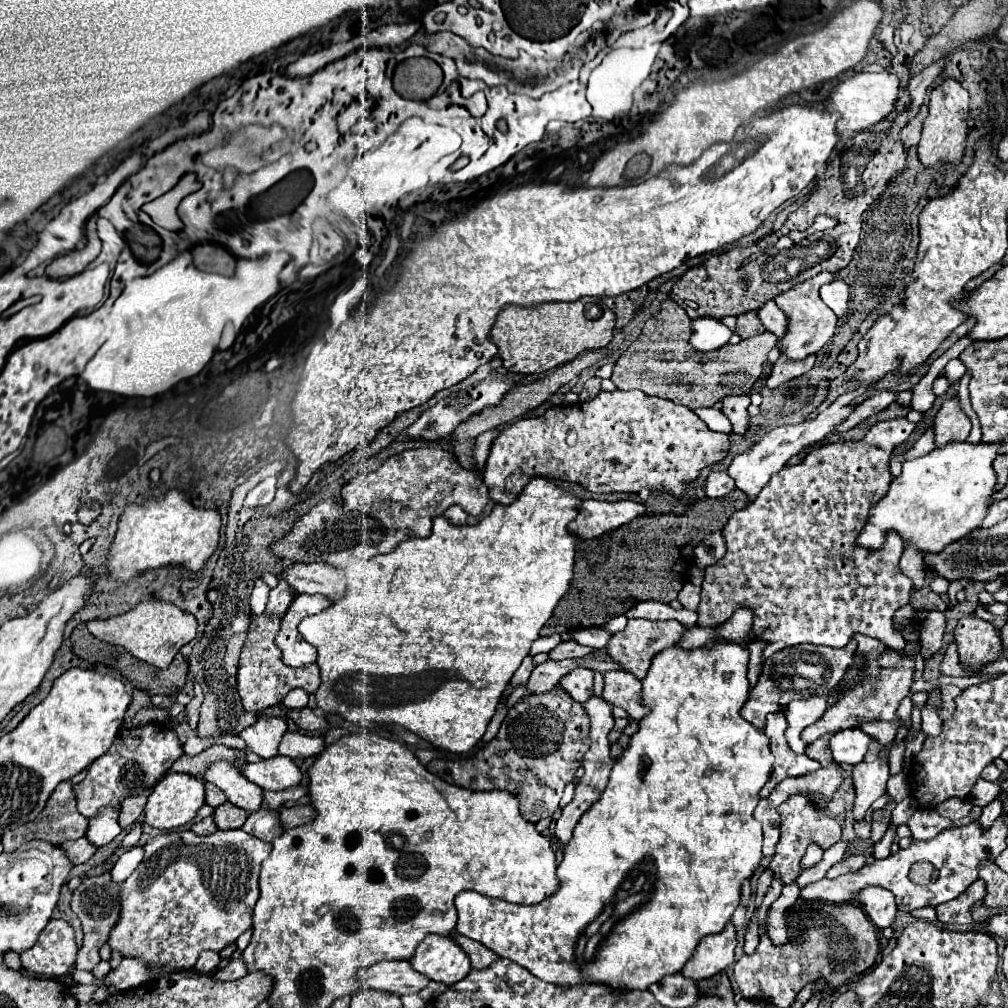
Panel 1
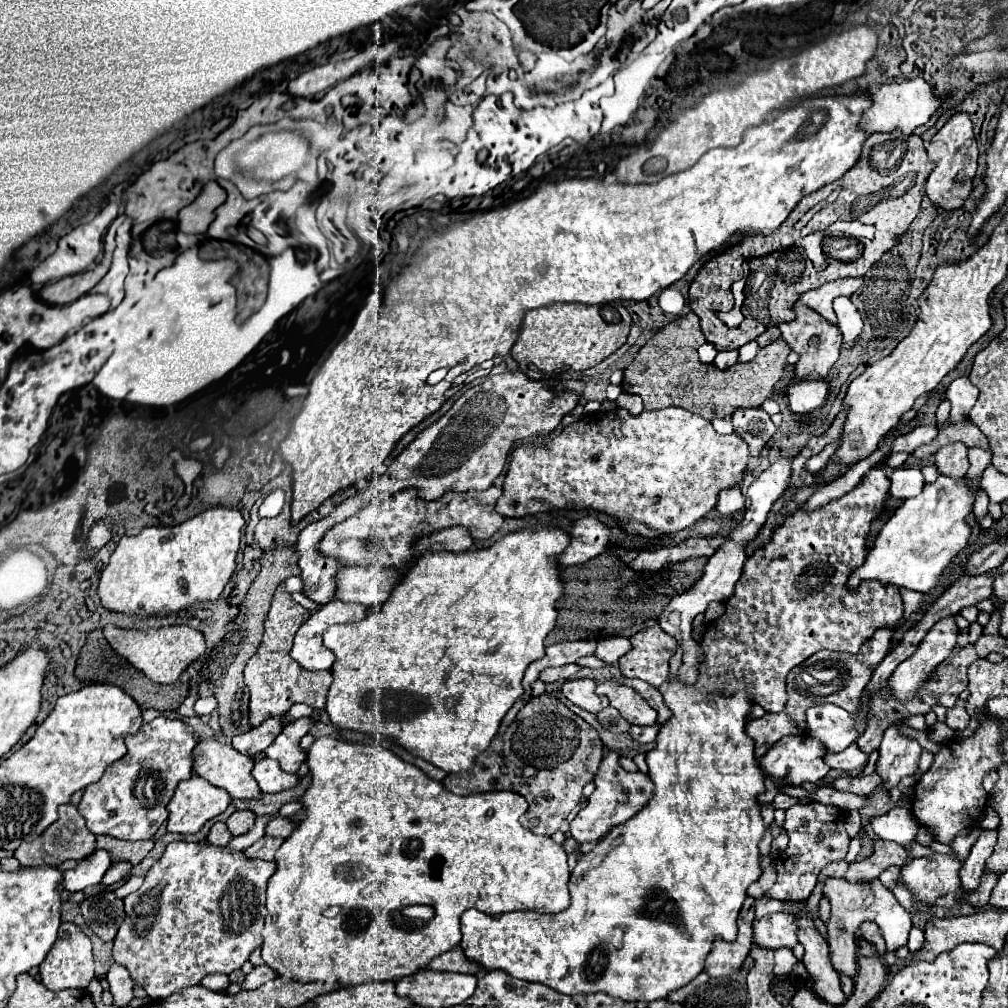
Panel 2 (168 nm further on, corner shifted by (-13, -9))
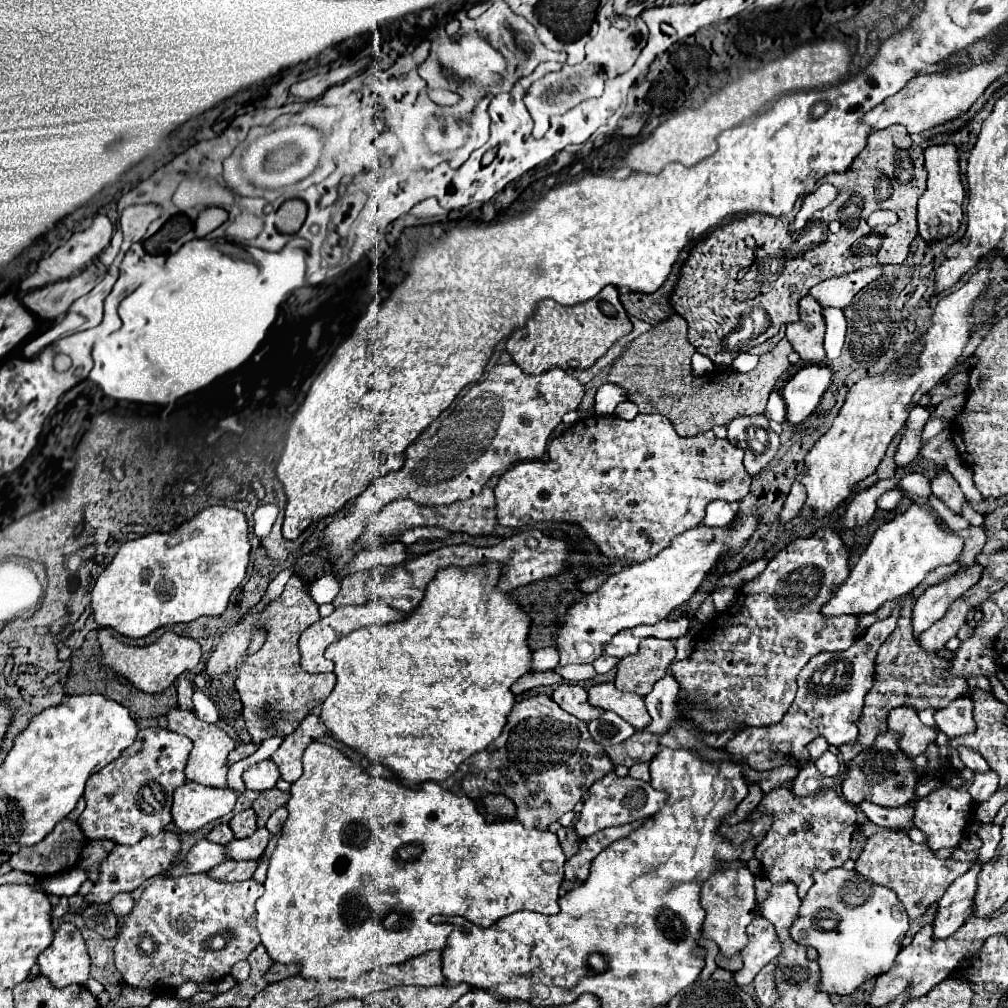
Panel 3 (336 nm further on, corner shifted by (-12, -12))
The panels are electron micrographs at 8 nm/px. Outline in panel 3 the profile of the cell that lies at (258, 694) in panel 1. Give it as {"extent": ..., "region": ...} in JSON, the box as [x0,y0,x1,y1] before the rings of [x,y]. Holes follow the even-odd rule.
{"extent":[207,574,335,744],"region":[[[293,574],[277,600],[269,602],[255,614],[245,616],[243,624],[235,624],[225,630],[207,660],[207,674],[211,679],[217,679],[226,672],[235,676],[235,688],[243,702],[243,718],[255,744],[273,736],[285,738],[293,734],[303,718],[335,688],[335,674],[309,674],[299,664],[297,640],[305,628],[321,618],[319,606],[311,598],[307,584],[311,586],[309,580]],[[259,626],[265,628],[267,640],[255,654],[247,654],[251,634]]]}

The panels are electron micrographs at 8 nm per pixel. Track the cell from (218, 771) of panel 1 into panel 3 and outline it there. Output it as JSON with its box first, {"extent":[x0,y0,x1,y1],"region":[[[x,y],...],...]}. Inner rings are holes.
{"extent":[165,708,235,788],"region":[[[173,708],[165,714],[167,718],[167,730],[173,730],[177,734],[185,734],[187,738],[193,740],[193,750],[189,754],[187,766],[185,766],[185,776],[187,780],[193,780],[197,784],[213,786],[213,788],[227,788],[227,754],[235,748],[235,742],[227,736],[225,730],[221,730],[217,724],[209,724],[199,720],[193,712],[185,712],[181,708]]]}

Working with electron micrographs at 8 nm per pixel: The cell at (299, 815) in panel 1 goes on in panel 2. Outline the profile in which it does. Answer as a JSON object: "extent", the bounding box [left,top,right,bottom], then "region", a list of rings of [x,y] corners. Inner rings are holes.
{"extent":[266,817,298,839],"region":[[[276,817],[274,821],[268,823],[266,833],[268,833],[268,835],[274,835],[274,837],[286,839],[286,837],[292,835],[292,831],[294,831],[296,827],[298,827],[298,823],[294,823],[292,819],[288,819],[288,817]]]}

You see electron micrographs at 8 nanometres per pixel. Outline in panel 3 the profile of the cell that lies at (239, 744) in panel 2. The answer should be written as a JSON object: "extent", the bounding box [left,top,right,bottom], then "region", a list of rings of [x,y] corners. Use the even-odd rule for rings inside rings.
{"extent":[227,742,259,766],"region":[[[249,742],[249,744],[241,744],[241,746],[237,746],[229,756],[227,756],[227,760],[229,760],[229,766],[231,764],[235,764],[235,762],[239,762],[239,760],[243,760],[243,758],[247,758],[247,756],[251,756],[255,750],[257,750],[259,746],[257,744],[253,744],[253,742]]]}

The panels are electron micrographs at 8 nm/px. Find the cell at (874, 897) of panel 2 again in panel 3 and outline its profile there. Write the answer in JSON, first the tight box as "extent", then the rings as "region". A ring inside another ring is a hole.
{"extent":[791,870,909,996],"region":[[[815,870],[813,878],[815,884],[803,898],[799,916],[791,924],[791,940],[813,946],[819,952],[817,964],[821,980],[817,990],[849,996],[857,992],[863,982],[885,974],[893,966],[909,928],[909,918],[893,890],[865,882],[855,870]]]}

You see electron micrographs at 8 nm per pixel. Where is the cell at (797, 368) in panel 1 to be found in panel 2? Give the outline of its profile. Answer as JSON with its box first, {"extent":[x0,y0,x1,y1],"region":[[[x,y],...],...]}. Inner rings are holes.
{"extent":[780,303,842,381],"region":[[[800,303],[794,305],[794,319],[780,323],[780,333],[782,339],[790,345],[792,351],[796,351],[800,355],[794,375],[796,381],[804,381],[804,379],[824,379],[830,371],[830,367],[836,363],[838,359],[838,351],[842,345],[842,335],[838,331],[838,327],[834,327],[832,323],[826,323],[826,319],[822,319],[820,315],[814,315],[814,311],[810,311],[808,307],[802,307]]]}

